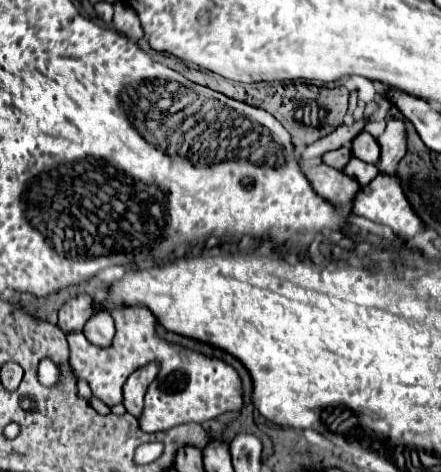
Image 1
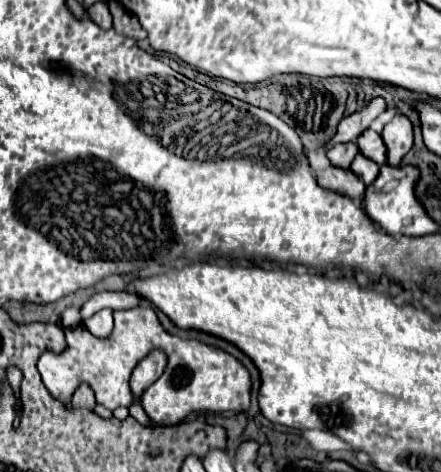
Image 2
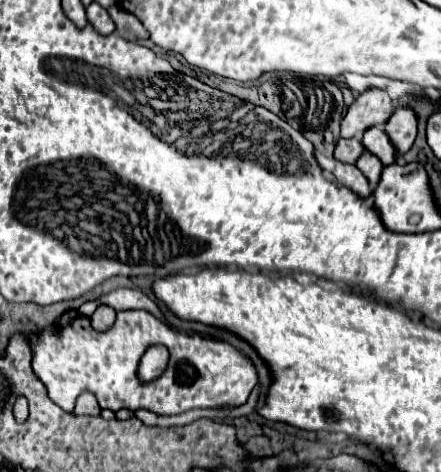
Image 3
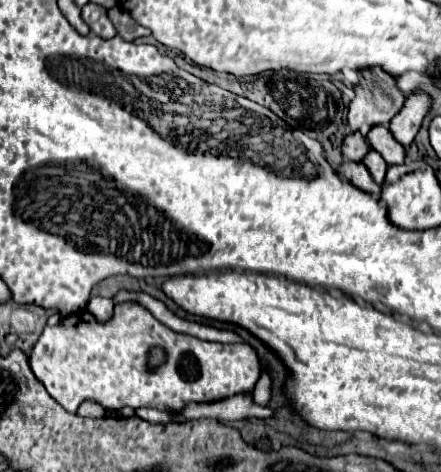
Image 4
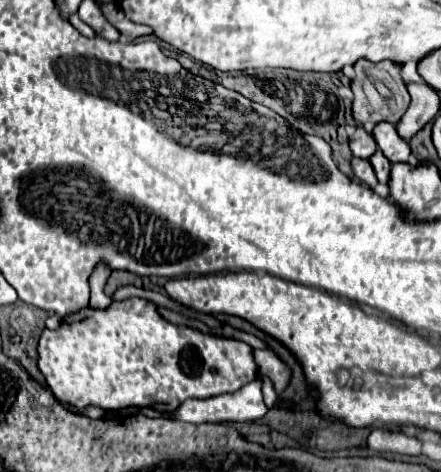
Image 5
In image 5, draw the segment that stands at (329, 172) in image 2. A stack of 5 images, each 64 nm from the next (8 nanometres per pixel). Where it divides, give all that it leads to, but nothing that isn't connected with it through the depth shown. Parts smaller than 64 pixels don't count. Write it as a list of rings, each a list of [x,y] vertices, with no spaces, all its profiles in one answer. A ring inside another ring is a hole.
[[[352,158],[352,172],[354,172],[354,176],[360,182],[364,182],[370,188],[374,188],[378,184],[378,180],[374,176],[374,170],[372,170],[372,166],[370,166],[368,160],[356,160],[356,158]]]

